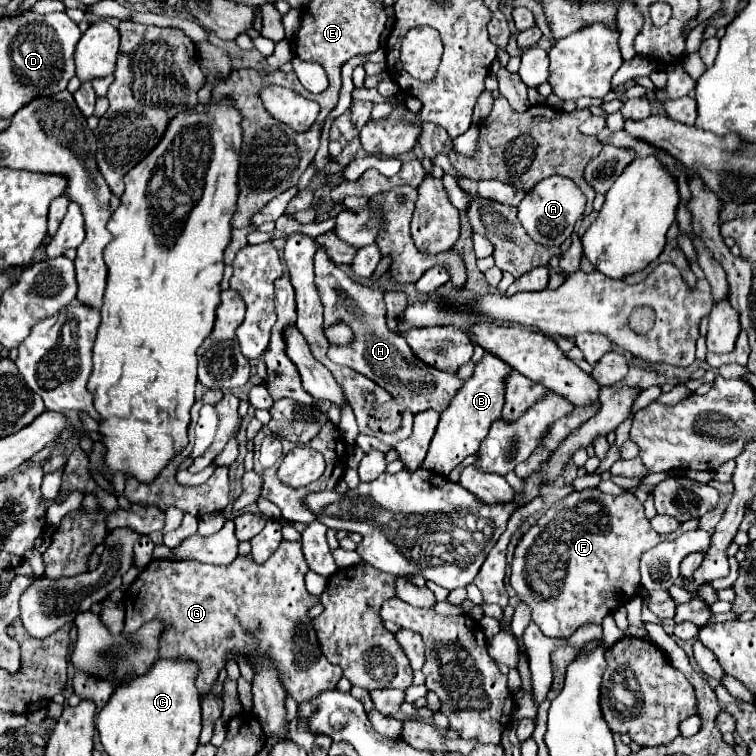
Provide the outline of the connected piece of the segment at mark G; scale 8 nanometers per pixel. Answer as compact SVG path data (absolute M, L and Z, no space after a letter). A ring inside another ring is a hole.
M282 541L280 543L280 547L276 549L276 553L266 561L266 563L262 563L262 565L256 565L254 563L254 559L250 557L250 555L238 555L230 565L226 565L226 567L218 567L218 565L206 565L206 563L196 563L196 561L172 561L172 559L154 559L150 565L146 565L146 569L138 575L138 579L128 587L128 591L126 591L126 595L124 595L124 607L126 607L126 623L124 623L124 635L126 637L130 637L132 633L136 633L146 621L150 621L150 619L154 619L154 617L160 617L160 619L164 619L166 623L168 623L168 627L166 627L166 631L164 631L164 637L162 637L162 641L160 641L160 655L164 657L164 659L192 659L194 663L198 663L198 675L196 675L196 689L200 691L200 693L204 693L204 691L208 691L210 687L212 687L212 683L218 679L218 671L222 669L222 667L226 667L226 661L224 661L224 655L226 655L226 651L228 649L236 649L236 651L240 651L244 657L246 657L246 649L250 647L250 651L252 651L252 645L254 645L254 651L256 651L256 647L258 647L258 651L266 651L272 659L274 659L274 663L276 663L276 667L278 667L278 671L280 671L280 679L282 679L282 683L284 683L284 689L296 699L296 703L304 703L304 701L308 701L308 699L312 699L312 697L316 697L320 691L326 691L326 689L334 689L336 687L336 683L338 683L338 679L342 677L342 671L340 671L340 667L336 667L336 665L332 665L332 663L328 663L328 659L320 653L320 645L318 645L318 639L316 639L316 633L314 633L314 627L312 627L312 621L308 619L308 615L306 615L306 611L312 607L312 605L316 605L318 603L318 597L314 597L314 595L310 595L308 591L306 591L306 585L304 585L304 575L306 575L306 571L308 571L308 563L306 563L306 559L304 559L304 553L302 553L302 545L300 545L300 541Z

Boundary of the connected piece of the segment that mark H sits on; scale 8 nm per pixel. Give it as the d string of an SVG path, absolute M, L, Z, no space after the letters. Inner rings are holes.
M318 247L314 257L316 267L316 287L320 291L320 299L324 305L324 327L332 327L332 323L348 323L356 335L356 343L348 343L348 347L336 347L334 343L328 345L328 359L338 365L346 365L362 375L366 375L372 381L380 381L384 389L394 397L394 403L384 403L376 411L370 413L368 427L372 431L380 433L392 433L398 431L402 413L408 409L414 415L420 411L434 409L442 413L452 397L456 395L456 389L464 385L464 381L456 373L444 373L436 371L434 367L424 365L424 361L416 359L412 349L408 347L406 339L392 333L386 327L386 307L384 307L384 293L380 289L364 287L350 279L344 271L340 271L338 265L334 265L326 251ZM432 387L434 391L428 391ZM404 389L412 389L412 395L406 395Z

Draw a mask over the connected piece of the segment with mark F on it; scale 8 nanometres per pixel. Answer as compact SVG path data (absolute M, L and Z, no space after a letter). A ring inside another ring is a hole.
M598 487L574 491L564 499L556 501L524 533L514 551L510 585L518 593L518 597L530 605L532 621L540 627L540 631L548 637L564 639L586 623L602 623L608 611L616 611L622 603L636 595L640 587L640 555L664 539L676 539L676 535L680 533L656 533L650 527L650 521L644 517L644 505L632 493L622 493L614 497L602 493Z

